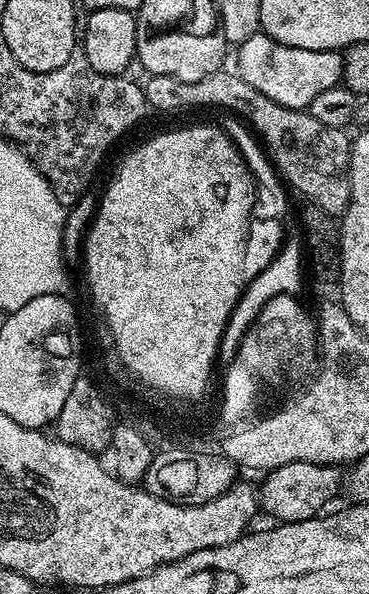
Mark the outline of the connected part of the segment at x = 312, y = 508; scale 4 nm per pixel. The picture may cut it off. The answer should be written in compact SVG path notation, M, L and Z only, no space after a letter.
M287 462L287 466L268 469L265 481L259 484L259 504L274 521L290 524L324 513L330 507L329 499L343 488L343 472L332 464Z

